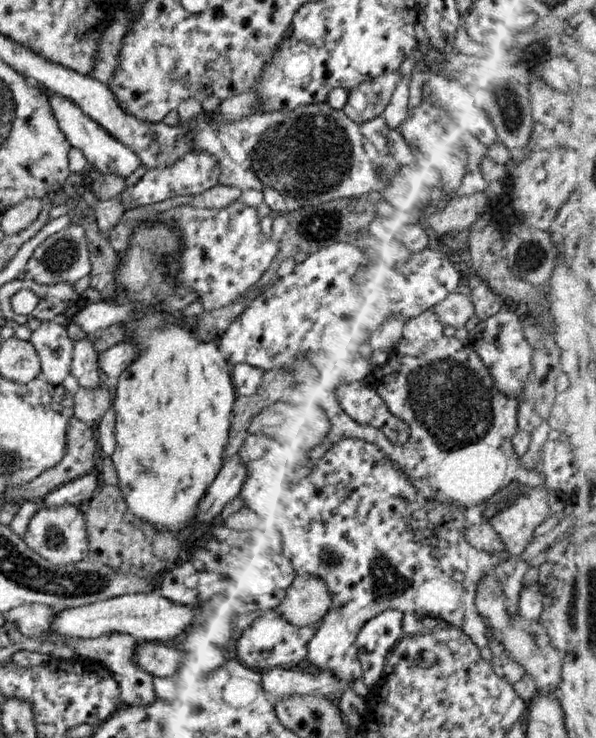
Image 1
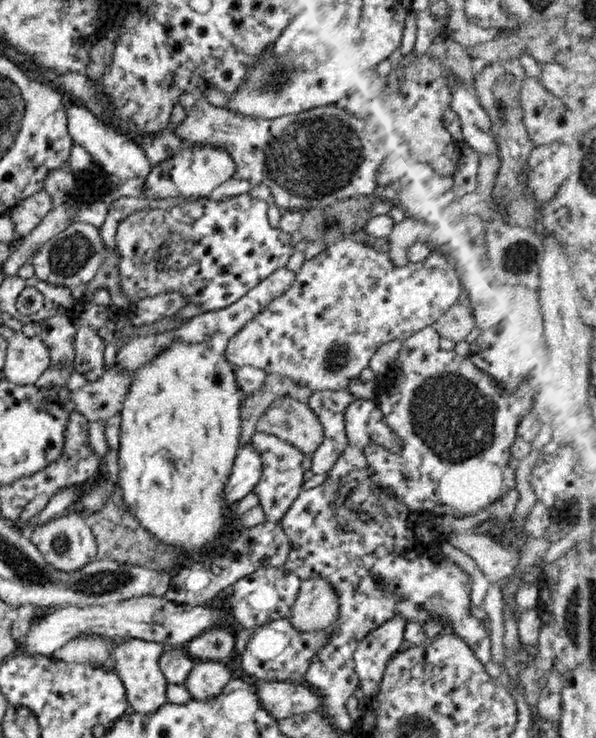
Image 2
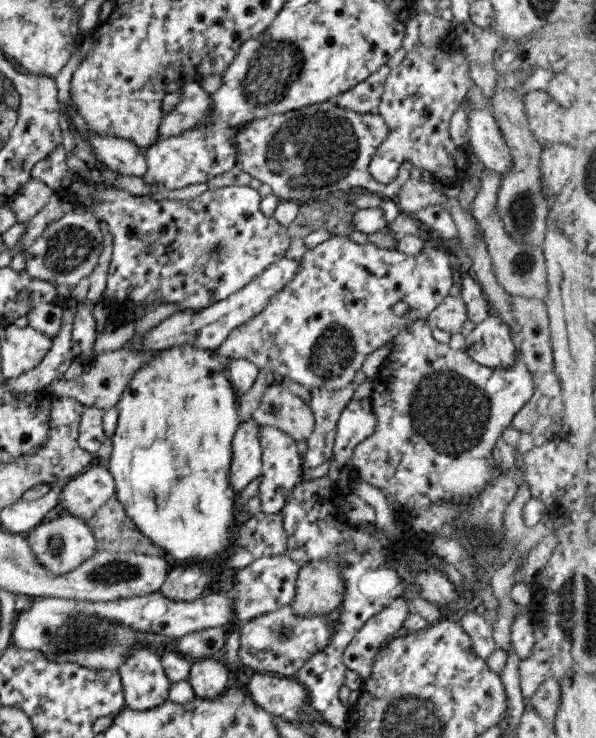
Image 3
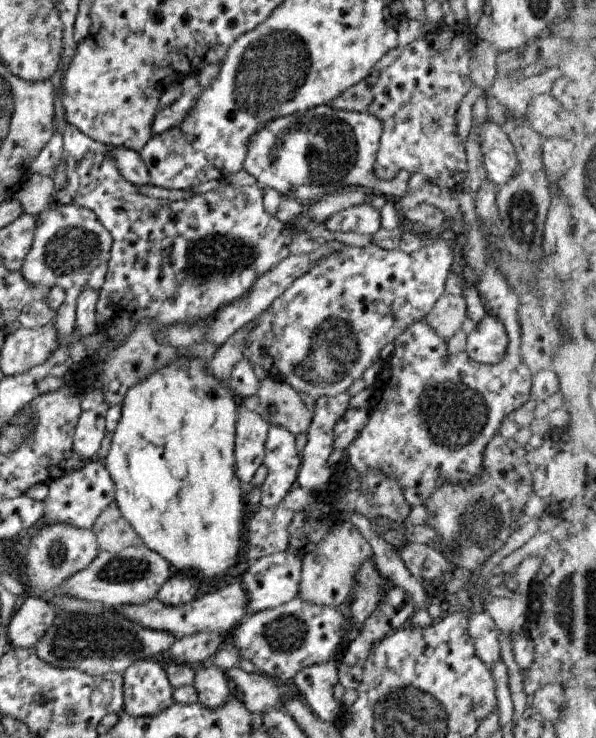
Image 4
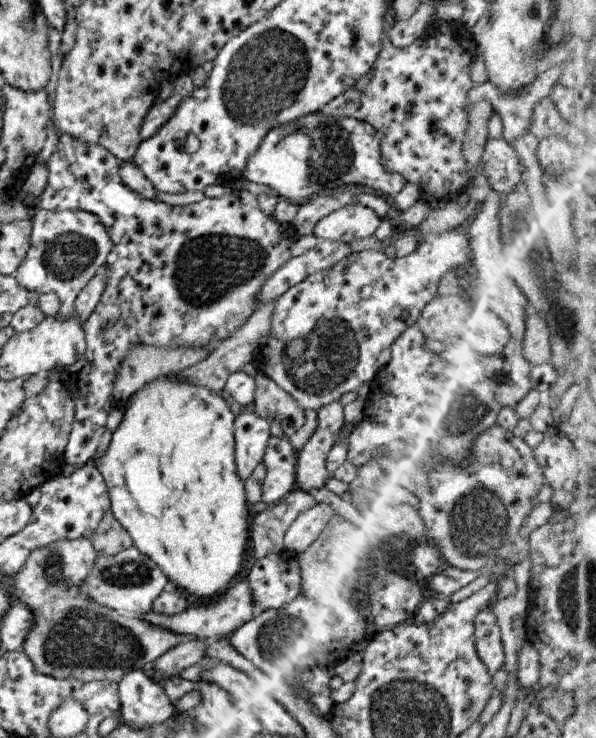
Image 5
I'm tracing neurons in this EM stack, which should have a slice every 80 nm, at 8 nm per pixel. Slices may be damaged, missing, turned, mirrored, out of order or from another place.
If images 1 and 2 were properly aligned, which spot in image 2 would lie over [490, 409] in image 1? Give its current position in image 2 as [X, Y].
[491, 423]

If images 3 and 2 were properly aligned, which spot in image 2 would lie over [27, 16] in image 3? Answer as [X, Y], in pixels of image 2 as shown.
[31, 23]

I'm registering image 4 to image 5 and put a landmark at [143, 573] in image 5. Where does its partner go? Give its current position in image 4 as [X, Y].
[146, 569]

